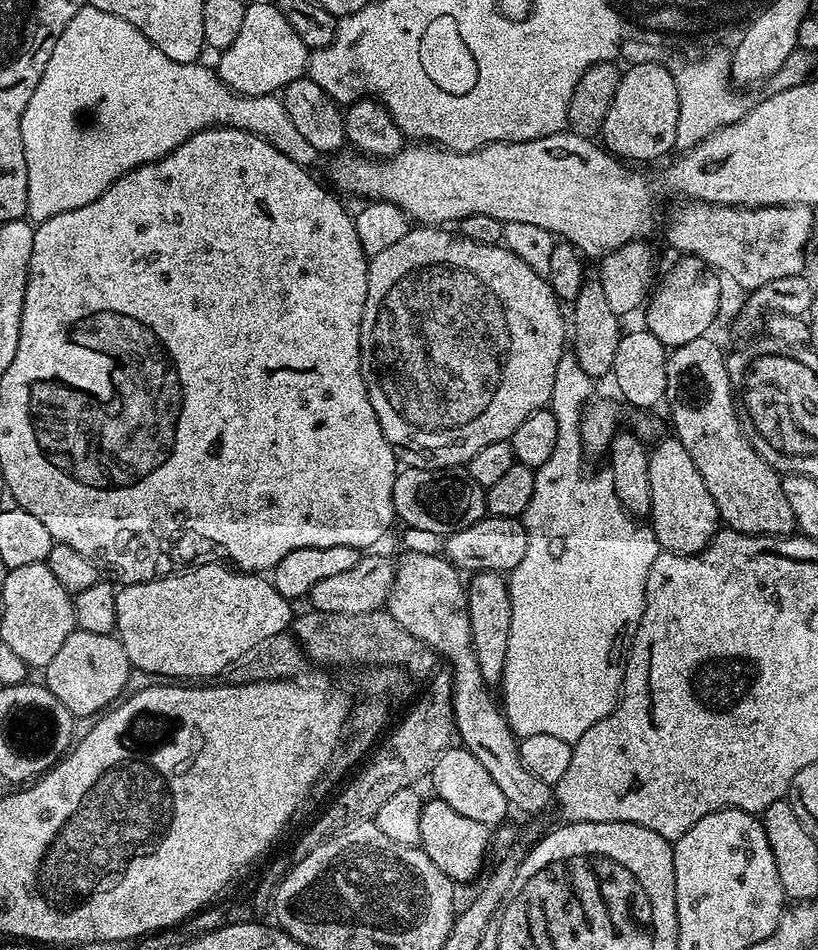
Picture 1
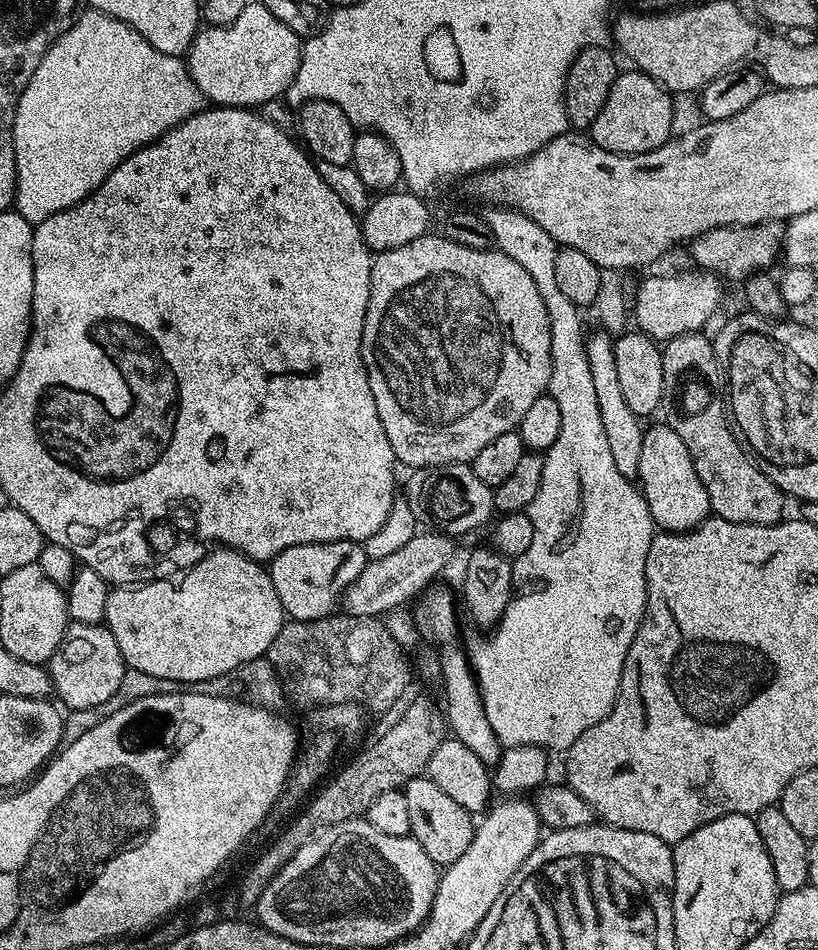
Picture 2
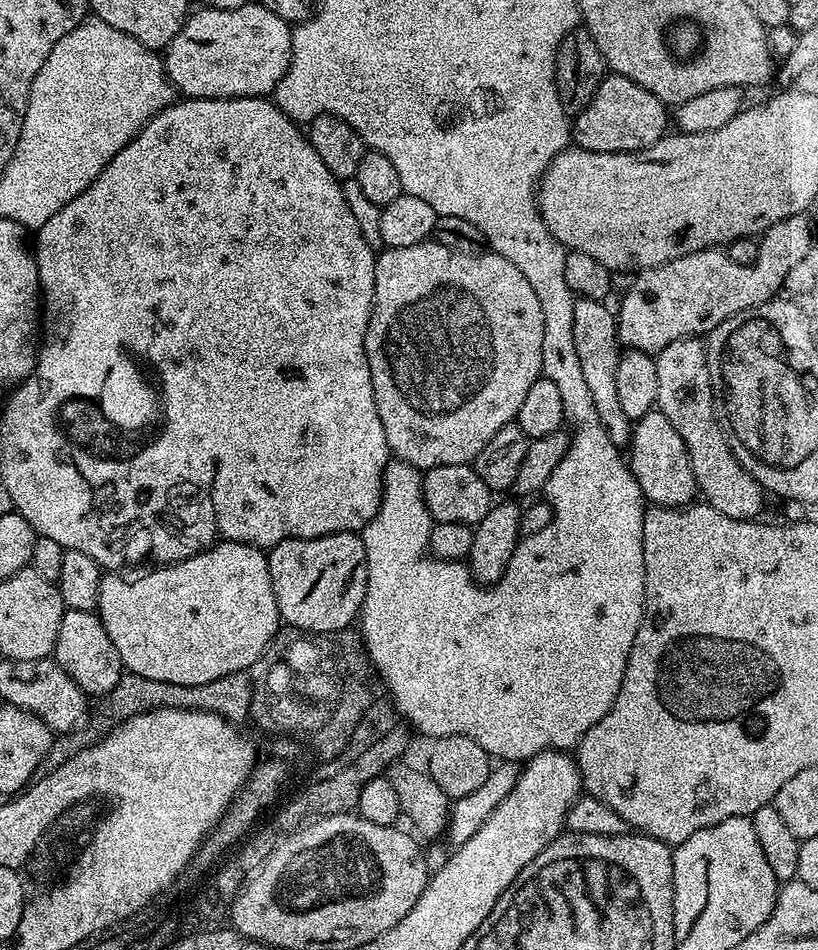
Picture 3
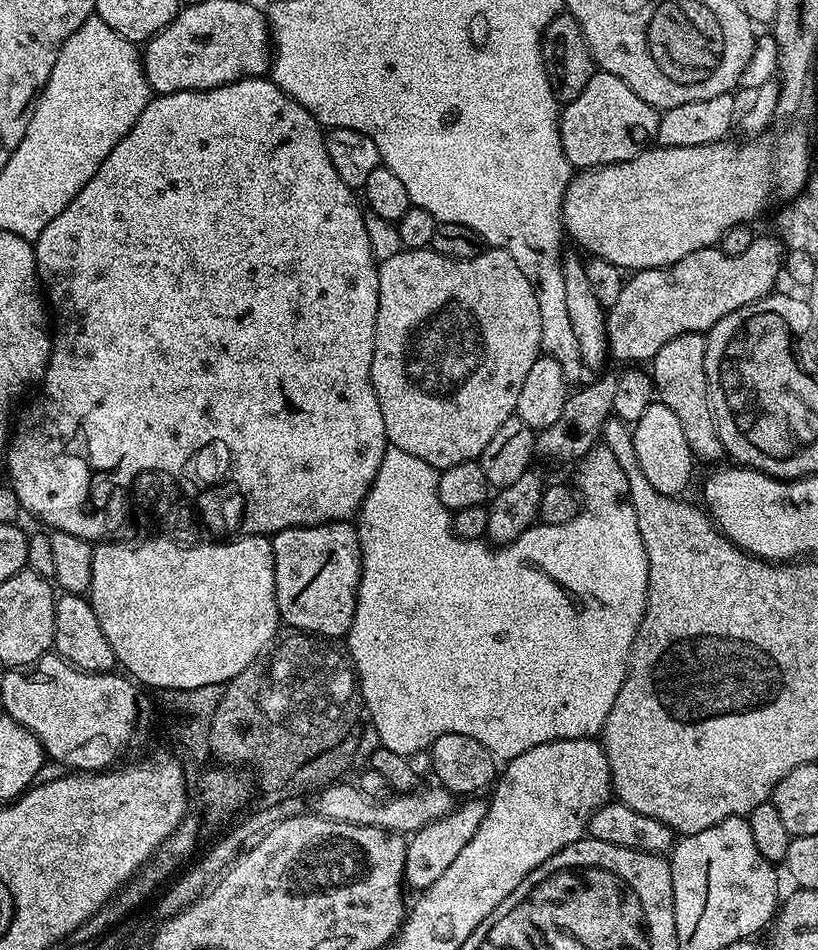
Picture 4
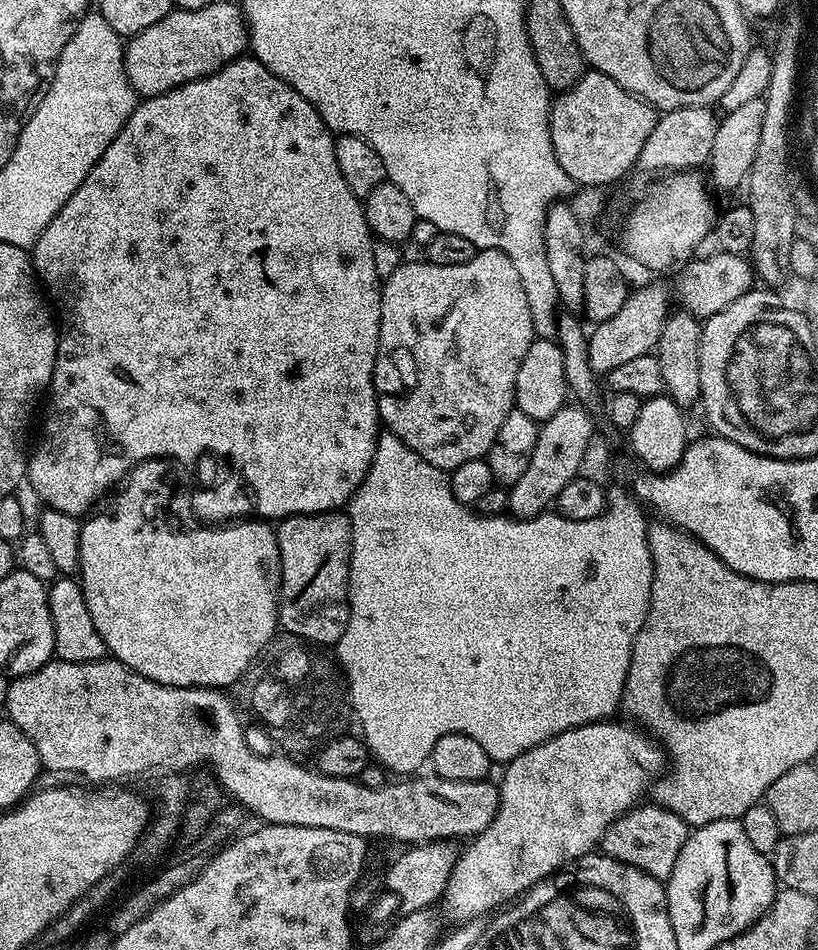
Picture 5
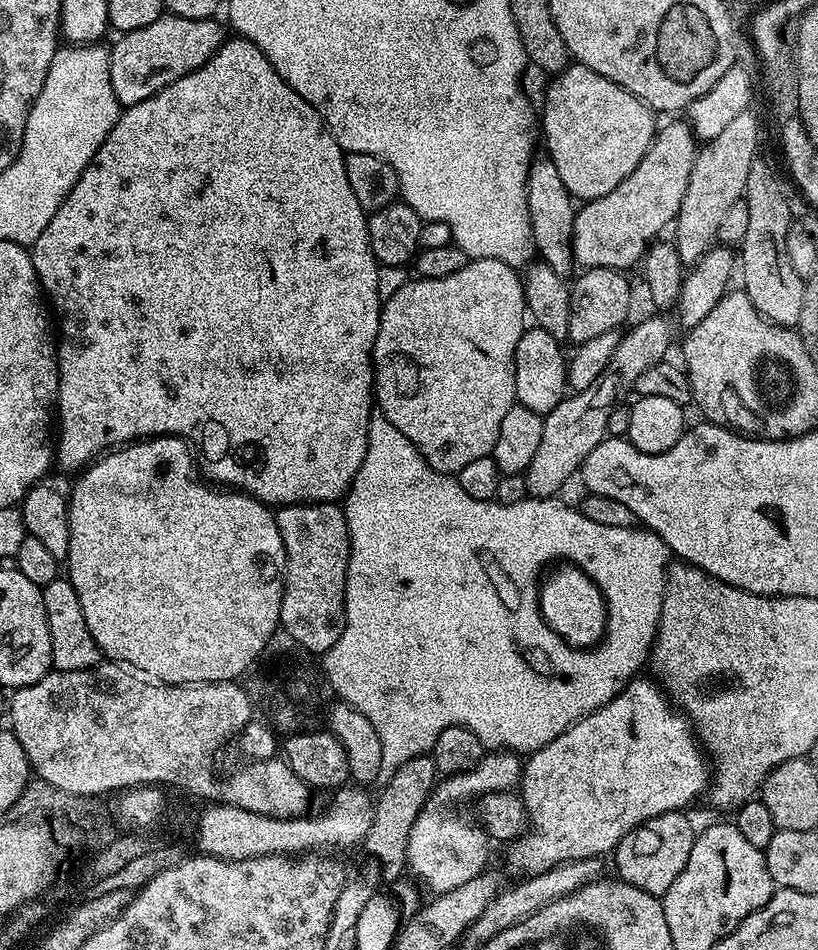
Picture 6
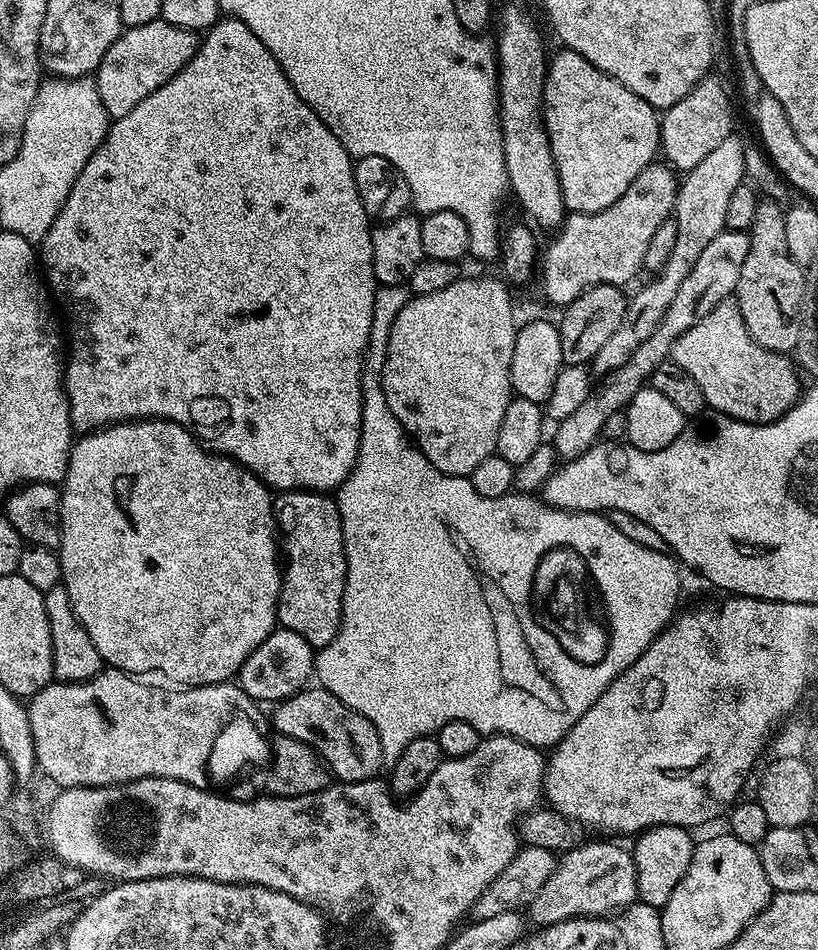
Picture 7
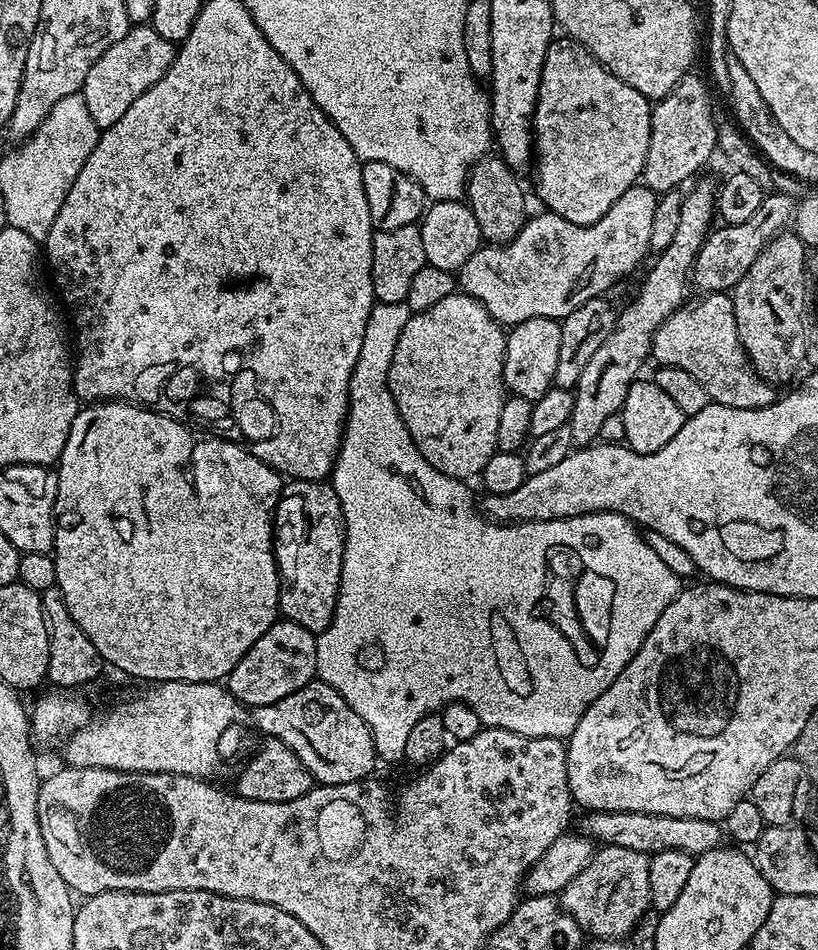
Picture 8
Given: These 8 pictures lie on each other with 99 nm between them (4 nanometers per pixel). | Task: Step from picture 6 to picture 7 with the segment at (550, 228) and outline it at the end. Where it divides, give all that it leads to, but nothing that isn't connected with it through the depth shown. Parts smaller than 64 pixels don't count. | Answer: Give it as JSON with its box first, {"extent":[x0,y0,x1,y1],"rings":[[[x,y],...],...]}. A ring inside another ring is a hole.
{"extent":[494,4,566,230],"rings":[[[520,4],[506,5],[504,13],[501,16],[499,13],[498,24],[499,20],[500,37],[495,37],[494,47],[498,61],[500,129],[508,188],[511,195],[512,192],[516,195],[521,210],[537,229],[556,230],[564,222],[566,209],[554,154],[550,150],[548,132],[544,128],[544,40],[540,37],[539,26]]]}

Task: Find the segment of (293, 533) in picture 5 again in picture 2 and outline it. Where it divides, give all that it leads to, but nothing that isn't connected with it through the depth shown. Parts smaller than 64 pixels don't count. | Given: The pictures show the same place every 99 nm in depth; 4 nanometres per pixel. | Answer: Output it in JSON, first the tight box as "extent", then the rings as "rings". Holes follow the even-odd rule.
{"extent":[270,540,370,620],"rings":[[[355,540],[290,546],[270,562],[270,571],[278,602],[294,620],[321,620],[337,611],[344,591],[362,574],[370,557],[363,543]]]}

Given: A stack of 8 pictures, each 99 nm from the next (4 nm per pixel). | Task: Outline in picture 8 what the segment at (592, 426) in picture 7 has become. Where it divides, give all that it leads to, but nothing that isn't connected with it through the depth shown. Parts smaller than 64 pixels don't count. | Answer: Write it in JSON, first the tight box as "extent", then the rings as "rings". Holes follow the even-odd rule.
{"extent":[694,194,794,293],"rings":[[[781,194],[765,195],[762,206],[754,218],[746,218],[746,222],[737,224],[724,224],[709,232],[700,253],[696,259],[694,269],[694,284],[701,289],[701,293],[728,292],[742,282],[742,274],[754,266],[754,258],[762,254],[772,237],[789,227],[794,216],[794,200],[792,197]]]}

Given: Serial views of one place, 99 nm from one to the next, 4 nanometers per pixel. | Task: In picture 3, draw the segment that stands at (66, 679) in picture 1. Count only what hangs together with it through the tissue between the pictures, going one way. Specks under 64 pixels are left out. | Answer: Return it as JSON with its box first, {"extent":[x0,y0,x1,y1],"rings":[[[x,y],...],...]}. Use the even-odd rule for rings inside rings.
{"extent":[54,610,126,698],"rings":[[[86,610],[65,611],[62,626],[58,626],[54,659],[61,670],[89,698],[107,696],[110,690],[114,690],[114,686],[118,686],[120,677],[126,671],[118,650],[114,650],[114,642],[110,642],[106,626],[102,626],[99,615]]]}

